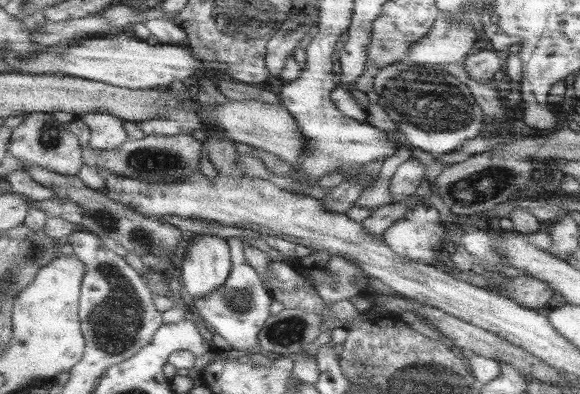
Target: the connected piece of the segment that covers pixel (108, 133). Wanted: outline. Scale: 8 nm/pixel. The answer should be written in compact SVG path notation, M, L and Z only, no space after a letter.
M86 113L80 117L88 123L90 135L90 149L104 151L104 149L118 149L126 145L128 133L124 127L124 119L110 115L110 113Z

